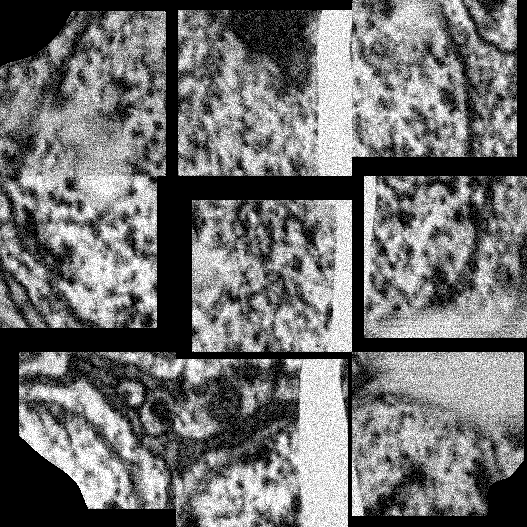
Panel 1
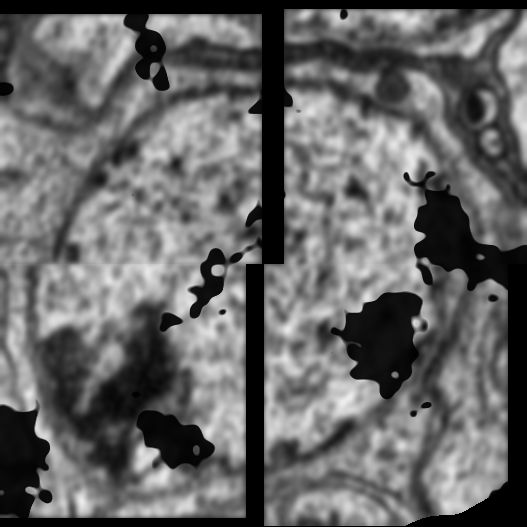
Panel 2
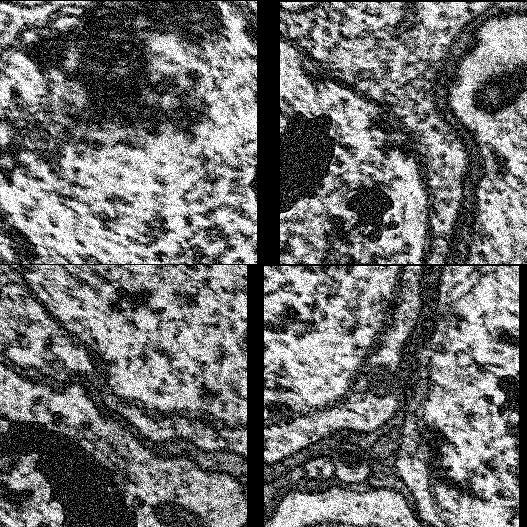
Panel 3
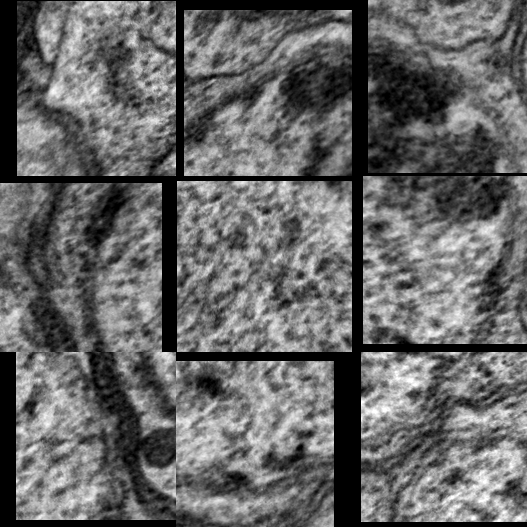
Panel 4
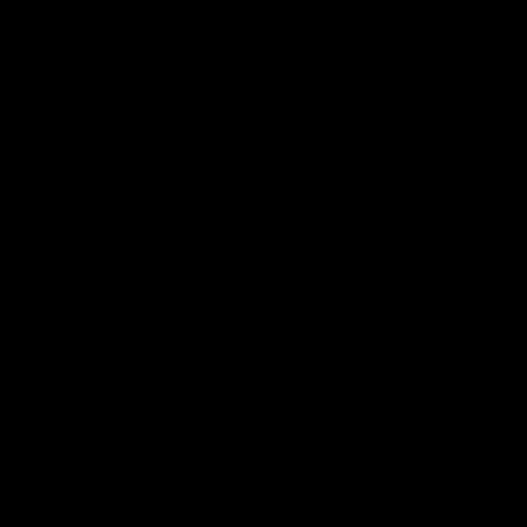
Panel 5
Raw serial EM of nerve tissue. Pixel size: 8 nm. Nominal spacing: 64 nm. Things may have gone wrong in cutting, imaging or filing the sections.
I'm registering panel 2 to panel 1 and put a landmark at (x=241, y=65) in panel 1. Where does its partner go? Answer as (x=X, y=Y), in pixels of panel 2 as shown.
(x=187, y=337)

